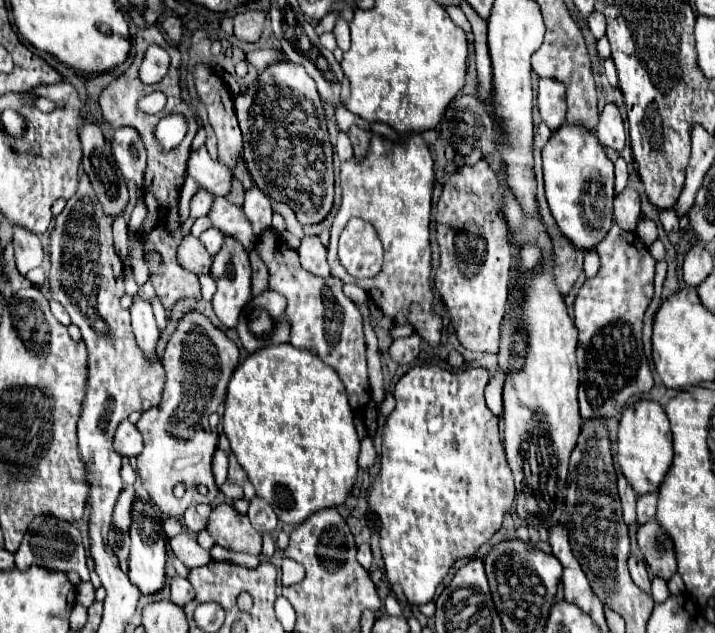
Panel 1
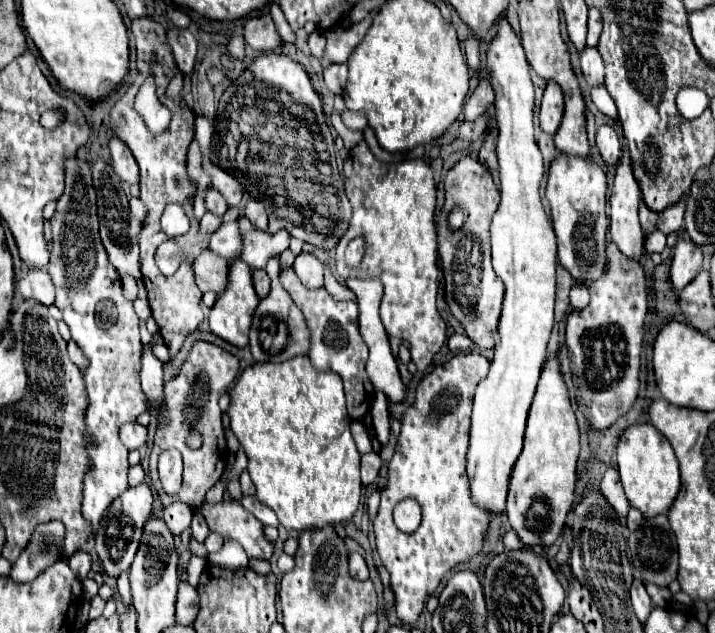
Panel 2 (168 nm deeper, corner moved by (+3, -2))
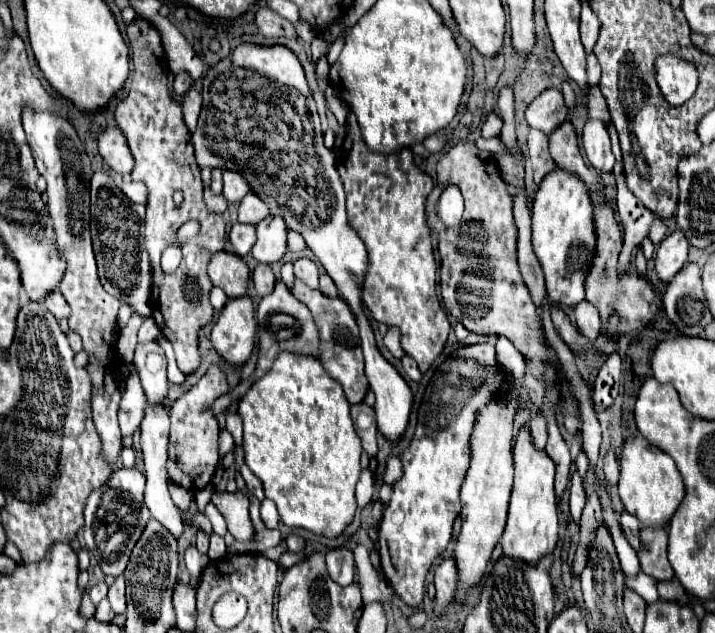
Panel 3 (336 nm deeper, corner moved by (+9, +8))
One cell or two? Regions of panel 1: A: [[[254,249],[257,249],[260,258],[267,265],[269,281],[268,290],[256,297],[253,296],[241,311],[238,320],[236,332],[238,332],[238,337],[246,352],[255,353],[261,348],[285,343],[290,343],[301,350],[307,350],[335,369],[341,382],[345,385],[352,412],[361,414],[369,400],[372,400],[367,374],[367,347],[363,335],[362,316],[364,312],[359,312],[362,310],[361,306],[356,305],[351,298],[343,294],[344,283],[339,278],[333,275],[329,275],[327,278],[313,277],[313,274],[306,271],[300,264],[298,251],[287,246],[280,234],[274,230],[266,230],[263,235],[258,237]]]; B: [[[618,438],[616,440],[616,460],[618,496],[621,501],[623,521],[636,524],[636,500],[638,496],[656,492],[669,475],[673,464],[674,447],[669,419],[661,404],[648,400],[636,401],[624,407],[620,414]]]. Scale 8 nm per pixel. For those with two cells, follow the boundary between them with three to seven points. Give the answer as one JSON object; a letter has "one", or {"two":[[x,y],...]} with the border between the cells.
{"A":{"two":[[268,290],[277,291],[286,300],[285,315],[289,320],[290,342]]},"B":{"two":[[618,468],[625,481],[638,495]]}}

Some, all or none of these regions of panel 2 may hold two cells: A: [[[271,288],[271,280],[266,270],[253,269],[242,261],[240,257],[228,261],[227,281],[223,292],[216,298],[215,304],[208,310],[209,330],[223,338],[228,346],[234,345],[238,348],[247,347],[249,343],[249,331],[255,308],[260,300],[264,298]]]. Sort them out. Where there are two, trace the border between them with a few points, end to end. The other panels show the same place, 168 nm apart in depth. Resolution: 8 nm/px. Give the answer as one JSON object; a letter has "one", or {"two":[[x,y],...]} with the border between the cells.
{"A":{"two":[[253,269],[251,281],[255,293],[260,299]]}}

